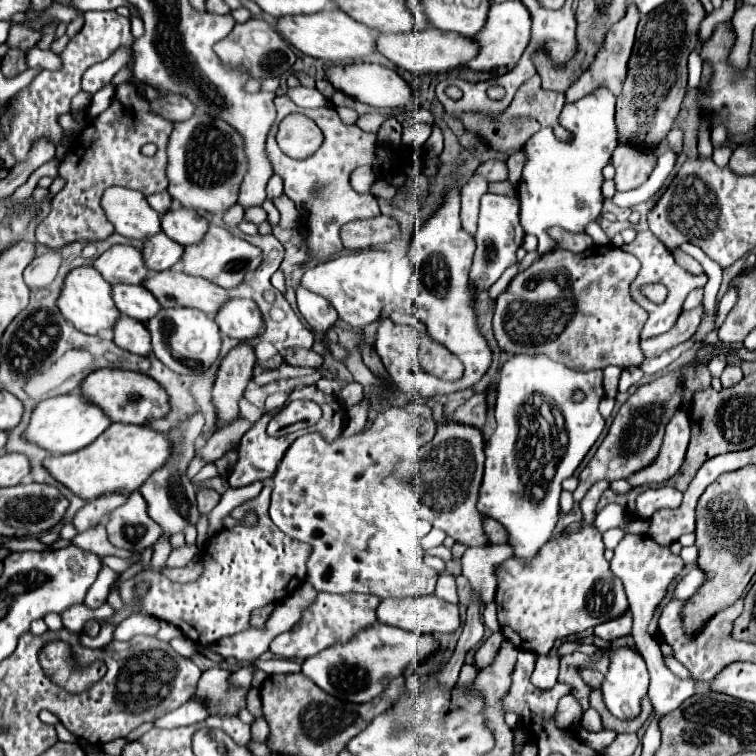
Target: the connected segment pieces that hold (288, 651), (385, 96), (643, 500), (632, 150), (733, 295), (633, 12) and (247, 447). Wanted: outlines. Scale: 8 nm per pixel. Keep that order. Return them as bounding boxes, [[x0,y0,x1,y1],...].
[[270,592,380,660],[328,62,416,108],[636,486,682,518],[610,138,658,192],[714,286,738,330],[566,4,640,102],[228,411,308,488]]

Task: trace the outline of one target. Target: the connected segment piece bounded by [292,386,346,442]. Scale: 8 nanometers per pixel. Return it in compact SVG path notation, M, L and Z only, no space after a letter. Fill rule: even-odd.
M306 386L302 390L294 390L292 392L292 400L296 398L306 398L306 400L314 400L318 402L318 406L322 408L322 420L318 422L318 432L326 438L326 440L334 440L342 434L344 424L346 424L346 408L332 396L326 396L322 390L318 390L316 386Z

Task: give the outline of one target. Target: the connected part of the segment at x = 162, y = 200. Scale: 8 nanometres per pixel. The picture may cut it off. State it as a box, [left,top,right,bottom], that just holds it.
[148,190,172,214]

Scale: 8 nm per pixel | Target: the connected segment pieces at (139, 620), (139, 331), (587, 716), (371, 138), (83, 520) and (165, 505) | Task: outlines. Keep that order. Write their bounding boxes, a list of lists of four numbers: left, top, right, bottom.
[[114,611,144,640],[114,316,150,356],[582,708,600,732],[266,96,394,262],[72,494,126,532],[140,414,204,536]]

